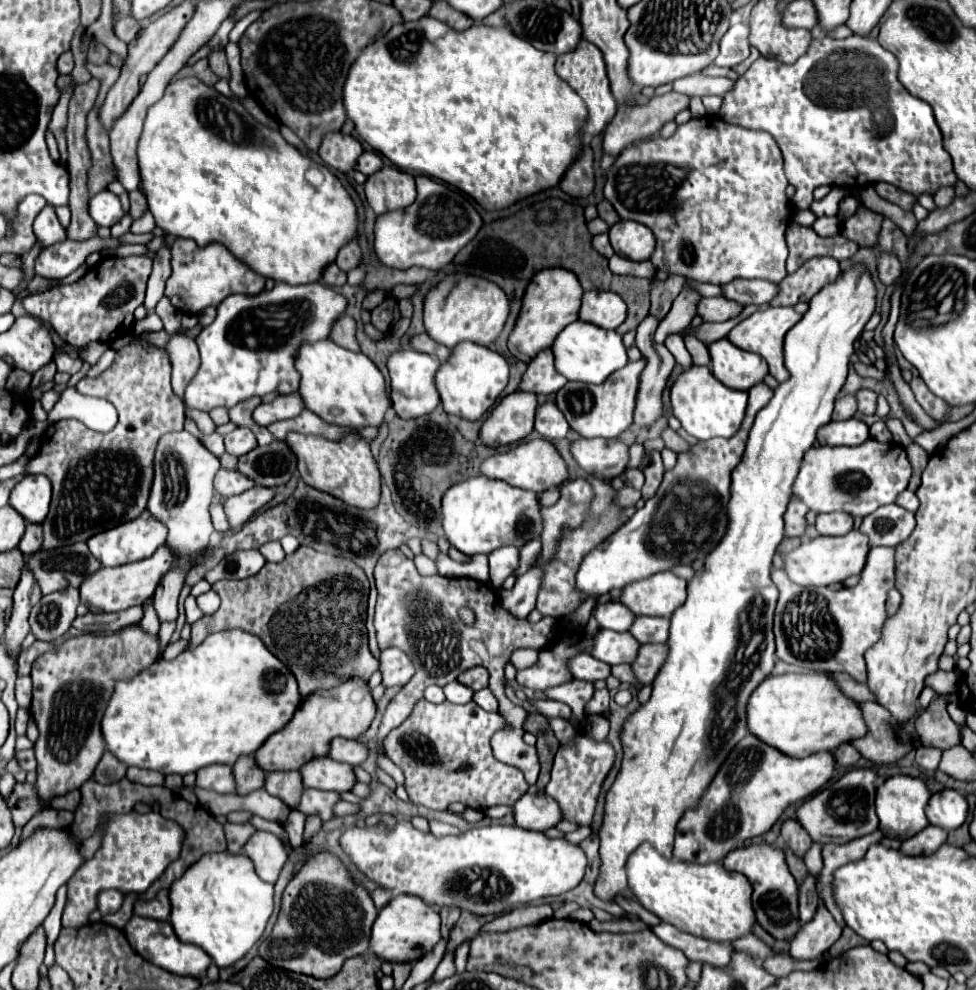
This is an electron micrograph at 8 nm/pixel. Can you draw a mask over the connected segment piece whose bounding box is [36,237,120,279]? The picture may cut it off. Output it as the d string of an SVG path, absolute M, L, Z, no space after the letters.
M92 237L86 241L60 241L56 245L50 245L48 249L42 249L38 259L36 259L36 275L48 277L48 279L64 279L72 271L76 271L84 259L100 251L102 247L116 247L120 245L118 239L102 239L102 237Z

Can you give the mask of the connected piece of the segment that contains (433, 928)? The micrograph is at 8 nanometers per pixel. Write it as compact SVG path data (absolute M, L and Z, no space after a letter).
M404 893L394 895L390 903L378 913L372 927L370 951L382 961L402 963L418 961L440 941L440 915L432 905L420 901L420 897L404 897Z

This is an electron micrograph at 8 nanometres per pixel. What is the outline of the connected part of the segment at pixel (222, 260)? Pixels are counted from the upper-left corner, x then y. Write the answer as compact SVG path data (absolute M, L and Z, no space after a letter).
M174 239L172 243L172 275L166 281L164 295L180 313L202 313L210 305L218 305L232 293L258 295L264 289L264 277L240 263L224 245L208 243L198 247L192 239Z

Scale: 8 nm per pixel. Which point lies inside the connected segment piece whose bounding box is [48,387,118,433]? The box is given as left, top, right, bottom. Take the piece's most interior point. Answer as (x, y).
(98, 414)

